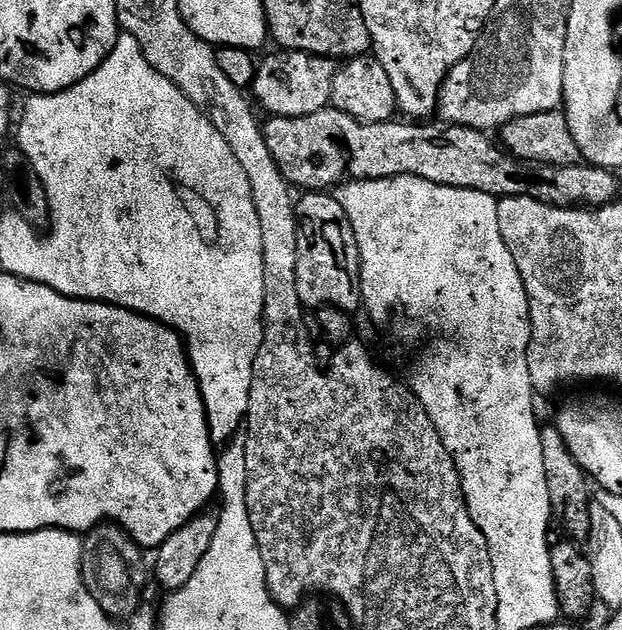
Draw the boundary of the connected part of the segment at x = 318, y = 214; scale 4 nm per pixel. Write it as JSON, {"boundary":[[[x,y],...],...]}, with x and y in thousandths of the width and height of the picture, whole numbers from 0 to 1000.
{"boundary":[[[490,305],[476,322],[479,357],[477,425],[474,457],[481,478],[498,494],[534,486],[569,497],[580,489],[579,403],[568,359],[556,335],[535,308]]]}

